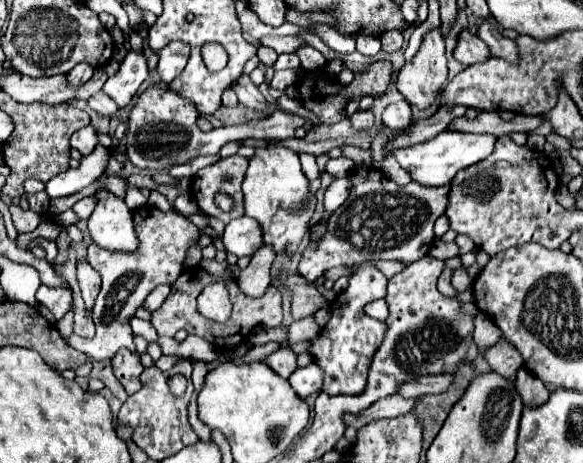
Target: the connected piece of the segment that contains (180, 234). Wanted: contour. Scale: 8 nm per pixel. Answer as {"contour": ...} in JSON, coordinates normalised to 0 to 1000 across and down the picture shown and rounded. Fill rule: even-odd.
{"contour":[[[244,447],[230,456],[230,490],[233,508],[240,516],[240,533],[233,546],[192,546],[182,538],[172,538],[165,525],[151,533],[151,564],[154,572],[172,590],[175,598],[175,624],[161,659],[161,698],[165,698],[165,724],[158,732],[137,732],[134,724],[120,724],[113,741],[141,762],[148,762],[158,775],[192,775],[206,749],[223,754],[226,762],[240,767],[230,745],[230,719],[223,706],[223,689],[230,685],[233,667],[247,654],[250,637],[285,611],[295,616],[309,590],[312,590],[312,564],[322,542],[322,533],[343,512],[343,499],[336,486],[329,486],[322,473],[298,464],[298,460],[278,460],[268,447]]]}

